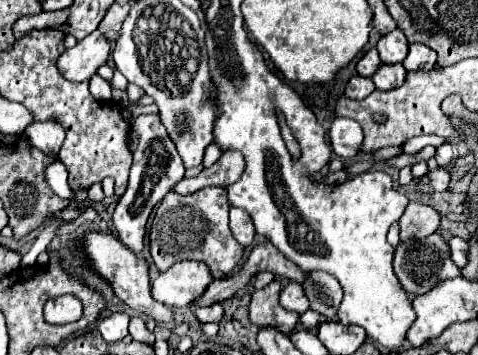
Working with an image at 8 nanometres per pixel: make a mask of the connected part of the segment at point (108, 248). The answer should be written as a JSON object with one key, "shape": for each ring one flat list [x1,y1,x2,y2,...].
{"shape":[[88,232,84,236,84,250,88,254,88,258,92,260,92,266,96,268,96,272,100,272,114,288,116,296,128,304,130,308,134,308,140,314,146,314,148,318,156,320,156,322,172,322,174,320,174,312,164,306,162,302,156,302,150,294,150,278,148,278,148,266,144,260,138,260,136,254,132,250,128,250,120,240,116,240,112,234,104,234,104,232]]}

